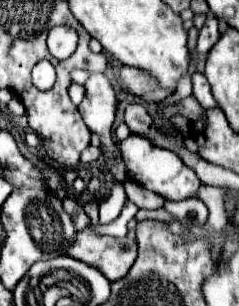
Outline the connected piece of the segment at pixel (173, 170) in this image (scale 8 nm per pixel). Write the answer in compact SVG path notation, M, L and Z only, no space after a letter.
M129 135L125 141L121 141L121 155L123 155L123 161L127 165L127 171L129 171L129 177L133 181L137 181L139 185L151 189L151 191L157 191L161 193L163 197L171 199L171 201L181 201L181 199L189 199L189 197L195 197L195 193L199 191L201 187L201 181L197 179L195 171L189 169L181 157L169 149L161 149L161 147L155 147L149 139L145 137L139 137L139 135Z

